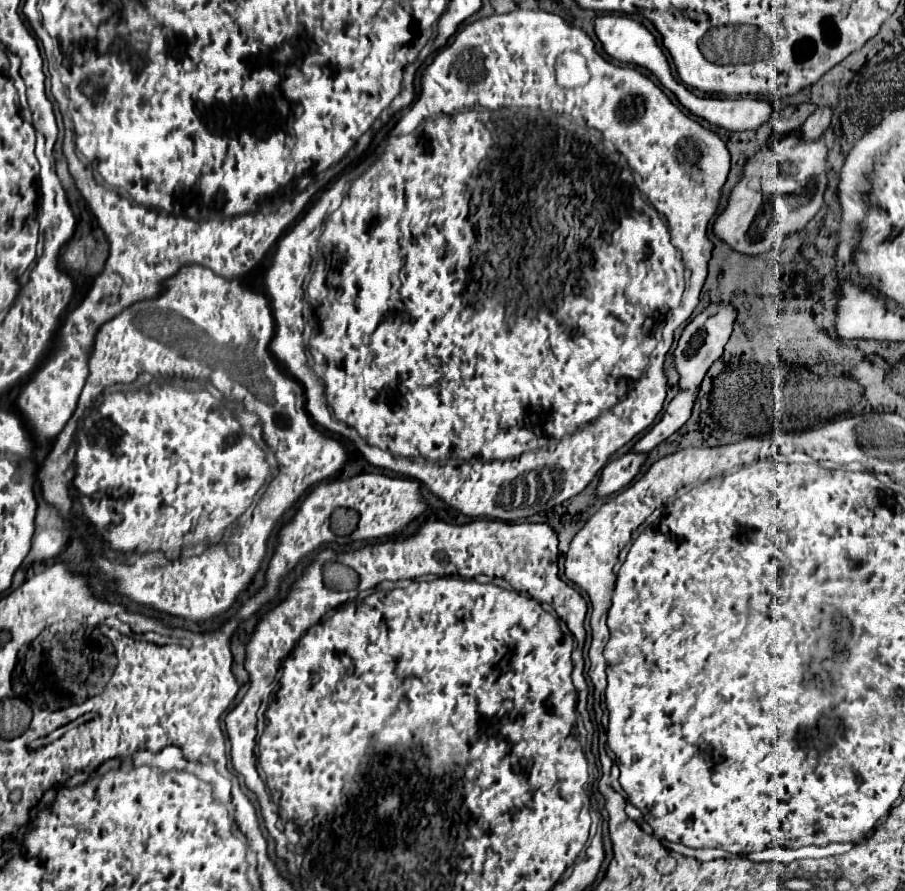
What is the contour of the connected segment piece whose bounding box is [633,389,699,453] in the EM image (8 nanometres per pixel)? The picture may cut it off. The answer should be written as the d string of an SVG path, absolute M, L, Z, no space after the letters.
M679 389L677 395L671 399L663 419L645 435L641 437L633 451L651 451L655 445L659 445L663 439L667 439L669 435L673 435L689 417L695 405L695 399L699 395L699 389Z

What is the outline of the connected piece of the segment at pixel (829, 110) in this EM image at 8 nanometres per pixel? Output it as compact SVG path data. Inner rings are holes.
M825 105L825 107L817 107L813 111L813 115L809 115L809 119L803 123L801 127L801 135L805 141L813 141L815 137L821 137L823 131L829 127L833 117L833 107Z

